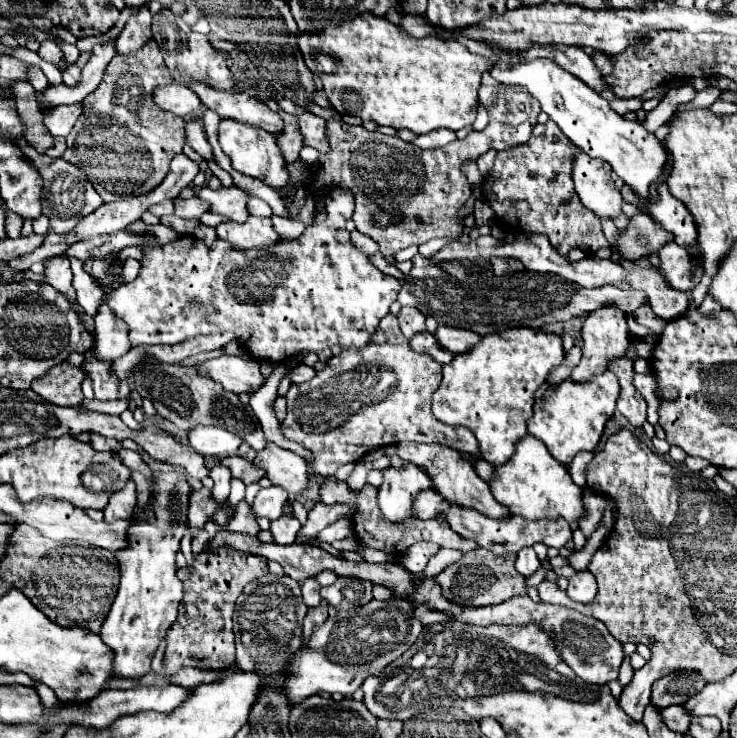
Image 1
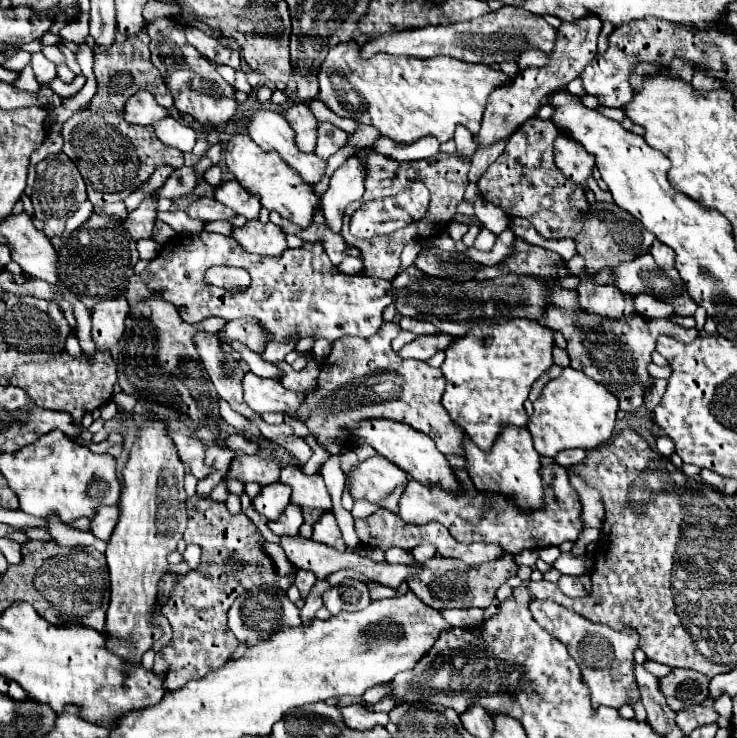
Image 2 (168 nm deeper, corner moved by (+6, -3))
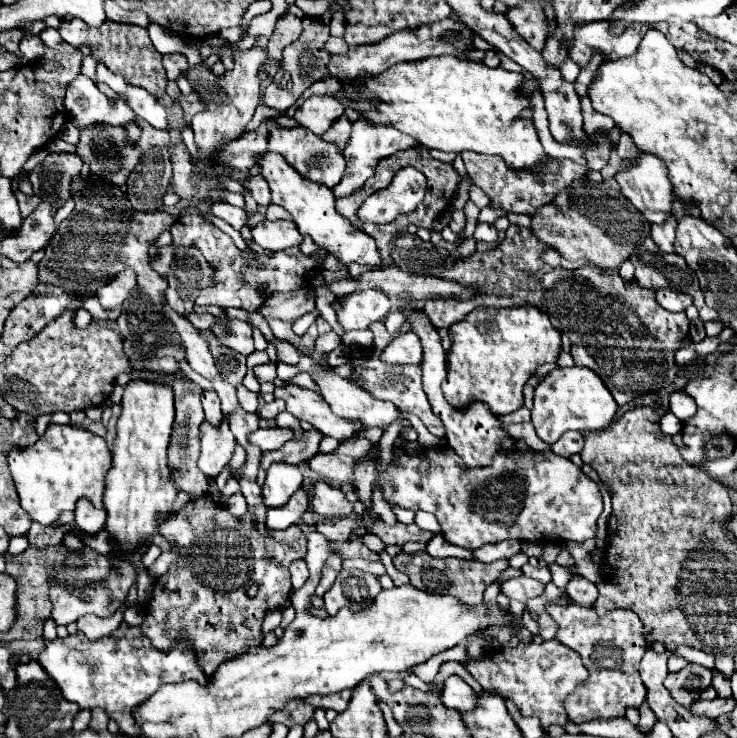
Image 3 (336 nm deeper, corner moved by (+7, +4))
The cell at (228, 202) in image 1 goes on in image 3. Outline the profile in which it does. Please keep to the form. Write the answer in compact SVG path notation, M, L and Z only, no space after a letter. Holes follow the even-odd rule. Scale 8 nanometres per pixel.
M261 175L245 177L241 181L241 187L245 193L249 193L257 201L257 205L269 205L269 187Z

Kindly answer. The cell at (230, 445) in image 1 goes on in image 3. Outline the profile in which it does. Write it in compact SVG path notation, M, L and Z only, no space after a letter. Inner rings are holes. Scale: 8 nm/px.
M269 427L269 429L257 429L253 431L247 441L251 445L257 445L261 451L273 451L279 449L285 441L291 439L289 429L279 429L279 427Z

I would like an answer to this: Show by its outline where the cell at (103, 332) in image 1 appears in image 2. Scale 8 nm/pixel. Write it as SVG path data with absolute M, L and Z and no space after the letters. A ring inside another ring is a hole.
M124 294L100 300L92 310L92 338L100 350L110 350L118 344L124 332L124 320L128 316L128 300Z

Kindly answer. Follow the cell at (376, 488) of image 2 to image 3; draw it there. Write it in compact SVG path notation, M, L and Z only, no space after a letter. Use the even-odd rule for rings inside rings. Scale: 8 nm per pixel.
M347 439L333 453L325 453L325 455L317 453L307 463L325 481L333 481L339 485L343 483L353 485L353 473L357 461L365 459L373 449L375 445L367 439Z

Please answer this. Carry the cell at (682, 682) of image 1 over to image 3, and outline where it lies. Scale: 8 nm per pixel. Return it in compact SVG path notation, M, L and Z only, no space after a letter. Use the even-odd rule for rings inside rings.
M691 665L665 677L665 687L673 695L673 699L687 708L698 700L701 691L710 685L711 670L701 665Z

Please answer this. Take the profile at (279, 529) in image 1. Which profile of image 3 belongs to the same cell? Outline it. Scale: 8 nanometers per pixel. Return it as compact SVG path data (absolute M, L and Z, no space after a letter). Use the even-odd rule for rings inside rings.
M299 489L283 507L269 509L267 513L267 527L269 529L287 529L291 525L301 523L301 515L307 511L309 499L303 489Z

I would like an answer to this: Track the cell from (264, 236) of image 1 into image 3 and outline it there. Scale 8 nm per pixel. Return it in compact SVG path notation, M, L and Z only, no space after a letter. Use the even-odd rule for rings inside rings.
M261 221L251 231L253 241L267 251L285 251L289 247L297 247L303 241L303 235L297 231L291 221Z

